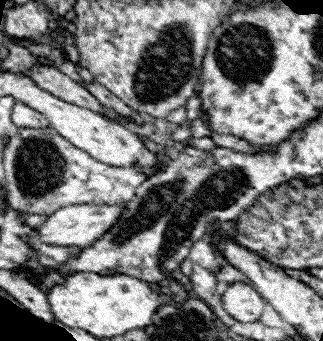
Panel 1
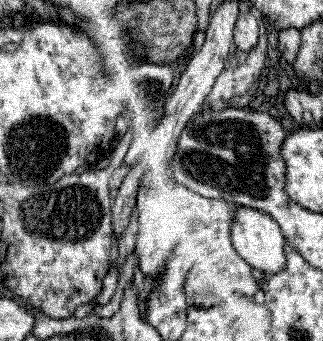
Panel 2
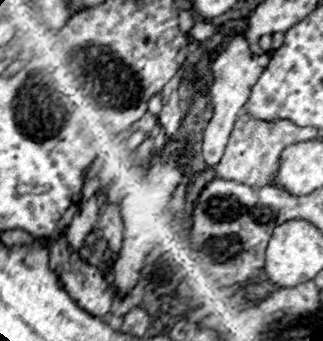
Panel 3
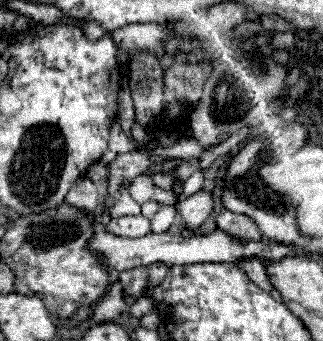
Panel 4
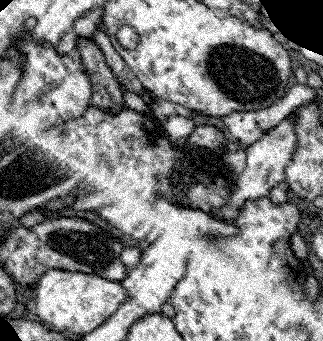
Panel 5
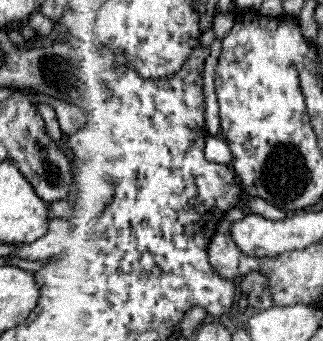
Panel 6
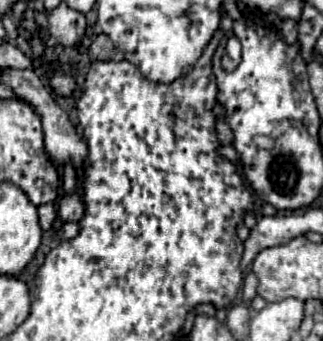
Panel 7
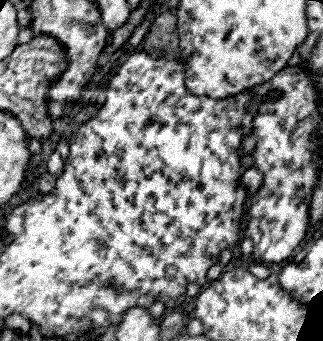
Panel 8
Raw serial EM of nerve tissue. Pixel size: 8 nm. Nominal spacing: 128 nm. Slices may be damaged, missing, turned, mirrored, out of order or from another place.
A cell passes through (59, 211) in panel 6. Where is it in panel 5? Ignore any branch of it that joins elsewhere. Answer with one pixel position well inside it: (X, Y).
(131, 255)

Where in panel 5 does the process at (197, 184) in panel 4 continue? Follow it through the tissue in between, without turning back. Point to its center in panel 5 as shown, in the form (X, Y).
(94, 202)

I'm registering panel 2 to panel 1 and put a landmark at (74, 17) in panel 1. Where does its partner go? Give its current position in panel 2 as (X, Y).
(61, 319)

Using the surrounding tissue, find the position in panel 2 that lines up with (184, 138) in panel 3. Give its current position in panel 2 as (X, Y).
(158, 216)

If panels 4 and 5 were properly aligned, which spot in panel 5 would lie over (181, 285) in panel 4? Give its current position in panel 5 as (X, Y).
(245, 258)

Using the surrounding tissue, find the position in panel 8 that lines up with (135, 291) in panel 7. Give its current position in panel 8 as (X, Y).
(85, 268)

